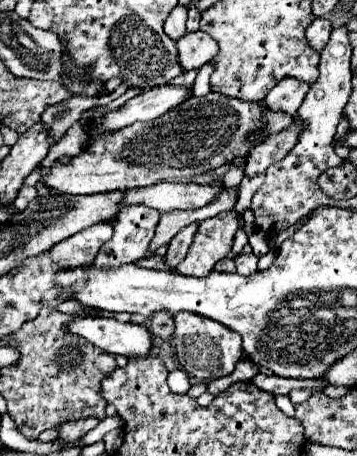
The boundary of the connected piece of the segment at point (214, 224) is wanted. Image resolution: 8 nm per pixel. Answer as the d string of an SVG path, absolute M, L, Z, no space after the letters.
M222 211L222 215L202 221L186 259L176 267L176 271L180 275L208 275L216 261L228 257L238 227L240 217L234 211Z

